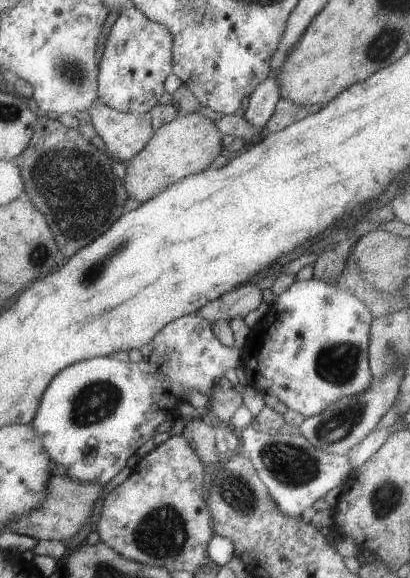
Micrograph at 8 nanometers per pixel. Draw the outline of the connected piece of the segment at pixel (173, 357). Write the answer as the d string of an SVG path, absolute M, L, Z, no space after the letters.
M181 315L176 319L173 319L169 324L165 324L163 328L159 329L159 332L151 338L149 344L145 346L144 355L142 361L139 362L121 362L118 360L111 360L111 358L89 358L89 360L81 360L77 364L71 364L67 366L65 370L61 370L47 386L41 402L39 402L39 408L37 408L37 414L31 422L35 434L39 437L43 450L48 454L48 457L57 464L63 464L67 468L67 475L76 481L90 482L98 485L105 485L113 476L115 476L124 466L125 460L129 456L136 454L137 449L155 434L155 428L159 426L163 421L167 421L171 416L177 415L177 406L179 403L186 401L185 394L189 390L197 390L201 394L209 395L213 387L217 385L219 378L223 376L224 372L227 372L229 368L236 368L241 366L241 351L238 348L225 347L220 343L215 335L212 333L211 323L205 320L199 315Z

